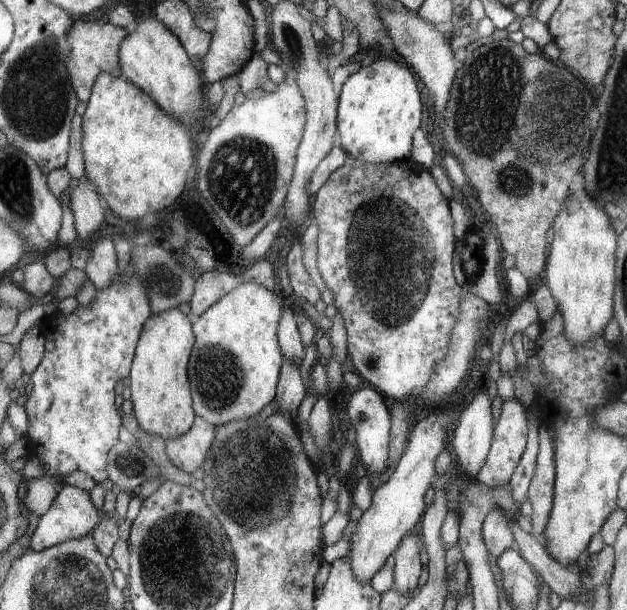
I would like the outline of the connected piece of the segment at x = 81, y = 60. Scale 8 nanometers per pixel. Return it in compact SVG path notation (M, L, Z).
M79 18L70 32L70 46L72 51L68 57L68 70L72 77L72 84L76 89L81 102L88 103L92 96L93 86L103 72L113 74L114 77L123 77L124 71L120 62L121 44L131 33L130 28L113 25L109 22L84 21Z

